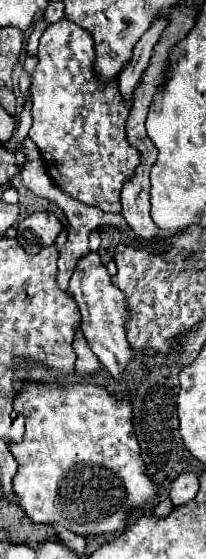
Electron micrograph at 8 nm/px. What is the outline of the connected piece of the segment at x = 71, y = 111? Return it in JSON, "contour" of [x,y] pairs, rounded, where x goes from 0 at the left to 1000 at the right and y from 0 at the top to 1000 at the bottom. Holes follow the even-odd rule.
{"contour":[[[301,34],[252,41],[214,63],[194,66],[194,95],[184,116],[155,134],[155,231],[146,245],[194,263],[214,281],[214,299],[252,317],[262,331],[291,335],[350,356],[379,356],[408,367],[447,367],[495,374],[505,381],[583,381],[583,345],[612,327],[680,295],[680,270],[631,259],[612,245],[612,216],[641,191],[641,177],[602,177],[573,163],[573,138],[544,148],[495,148],[456,131],[456,70],[398,48]],[[379,73],[379,113],[359,109],[359,81]]]}

